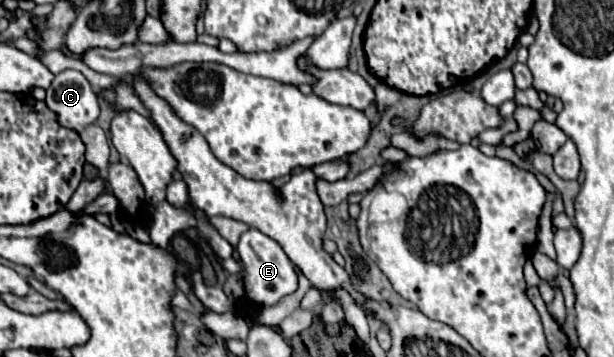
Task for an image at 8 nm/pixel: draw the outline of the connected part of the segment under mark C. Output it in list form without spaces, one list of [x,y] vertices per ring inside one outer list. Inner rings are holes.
[[[66,69],[58,73],[46,93],[46,105],[68,129],[82,131],[100,115],[98,97],[94,95],[94,89],[80,71]]]

